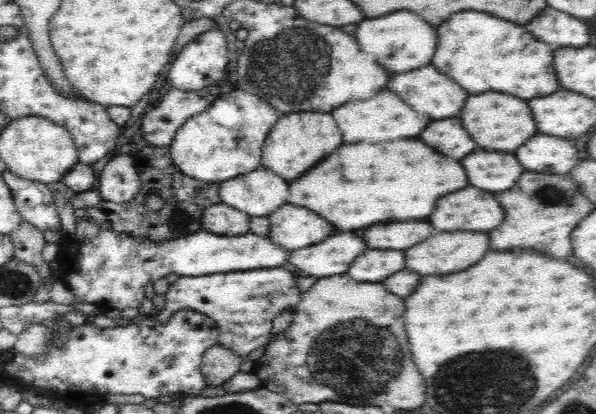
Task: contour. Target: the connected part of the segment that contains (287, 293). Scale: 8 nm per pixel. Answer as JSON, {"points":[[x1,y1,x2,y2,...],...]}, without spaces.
{"points":[[282,268,250,270,250,272,227,272,213,275,180,277,169,285,165,294,165,308,153,317,167,323,173,314,181,310,199,312,209,316,217,324,218,343,234,354,246,354,268,344,272,336,272,318,284,308,294,306,300,300,300,292,294,286,294,276]]}

